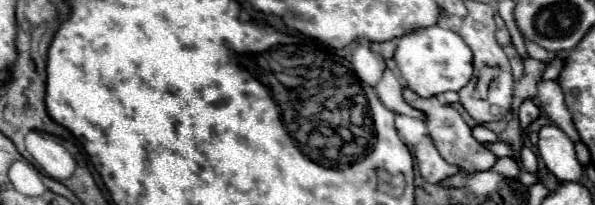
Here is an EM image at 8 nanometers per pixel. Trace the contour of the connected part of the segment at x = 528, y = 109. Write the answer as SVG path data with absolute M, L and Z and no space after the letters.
M528 98L528 100L522 102L522 106L520 106L520 110L518 110L518 118L520 118L520 136L524 136L526 126L528 126L532 120L536 120L538 114L540 114L540 110L538 110L538 106L534 104L532 98Z

